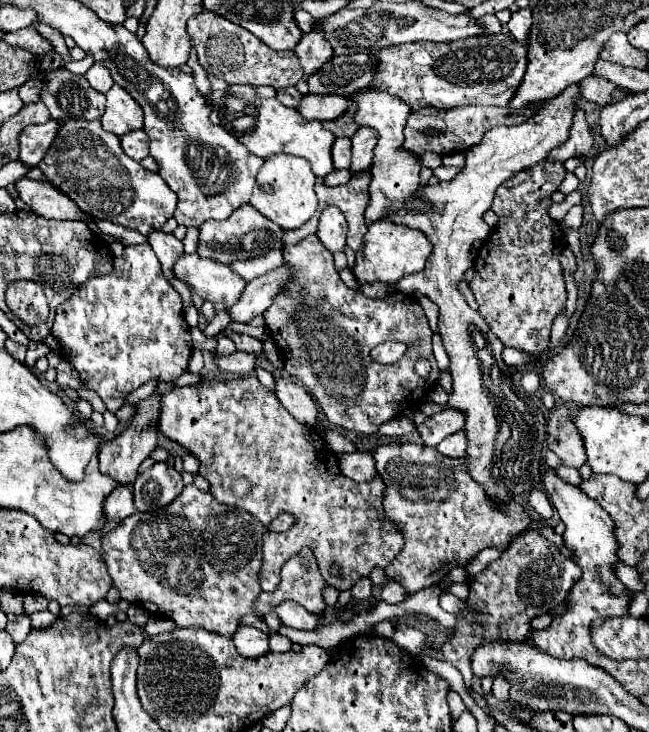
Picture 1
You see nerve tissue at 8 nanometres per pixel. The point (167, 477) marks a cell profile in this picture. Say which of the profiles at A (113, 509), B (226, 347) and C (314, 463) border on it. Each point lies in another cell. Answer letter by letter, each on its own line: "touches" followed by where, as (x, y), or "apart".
A: touches (132, 498)
B: apart
C: apart

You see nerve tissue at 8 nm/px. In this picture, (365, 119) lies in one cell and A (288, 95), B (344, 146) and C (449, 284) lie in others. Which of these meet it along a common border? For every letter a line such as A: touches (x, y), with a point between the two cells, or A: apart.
A: apart
B: apart
C: touches (412, 210)

